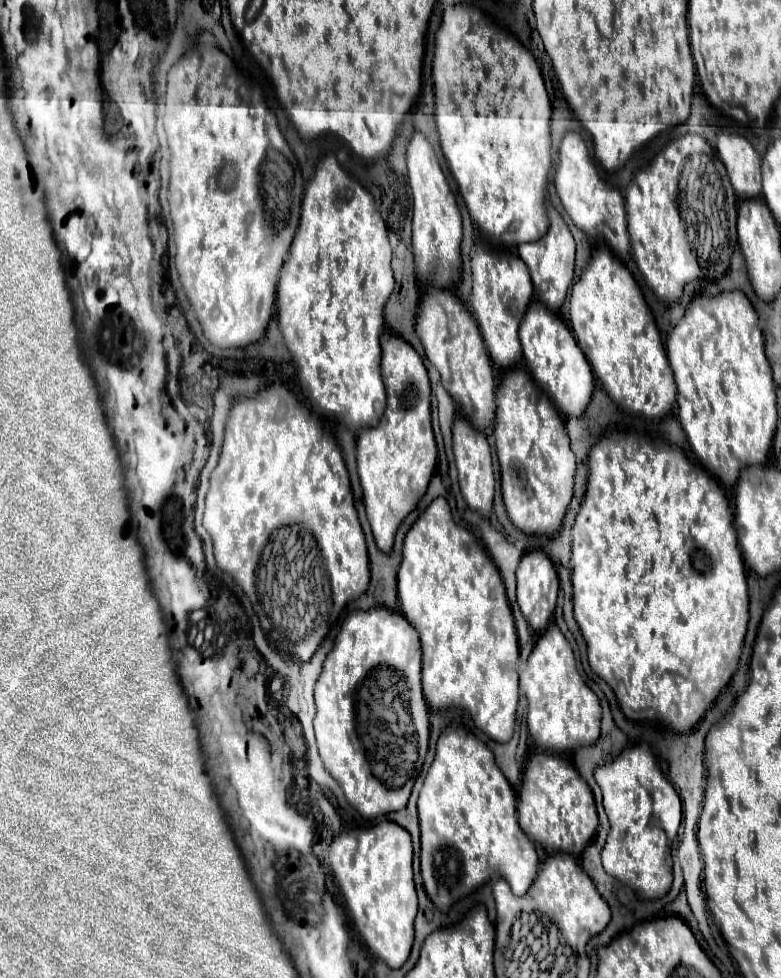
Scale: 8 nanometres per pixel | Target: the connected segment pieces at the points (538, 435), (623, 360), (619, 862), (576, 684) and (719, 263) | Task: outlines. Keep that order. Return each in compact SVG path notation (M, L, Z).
M524 368L508 372L502 378L496 398L494 442L508 518L526 534L552 536L562 526L564 512L572 498L576 472L576 458L570 450L564 420Z
M600 244L580 280L572 286L570 298L570 324L576 342L580 344L586 360L592 366L594 376L602 382L606 394L622 408L650 414L652 418L664 418L676 404L676 383L670 370L670 362L666 358L666 350L660 338L660 332L654 324L654 318L644 302L644 296L632 278L632 274L614 258L612 250Z
M644 742L635 743L616 760L598 766L594 776L602 790L604 808L610 820L608 840L602 850L606 874L630 884L642 900L662 898L672 886L670 846L674 836L678 836L682 820L682 802L678 792L662 774L659 763Z
M550 624L538 638L526 664L520 668L520 690L528 698L528 732L540 750L566 754L598 742L602 718L598 696L580 678L574 652L556 624Z
M686 134L670 142L652 164L634 176L626 188L626 220L632 242L632 254L638 270L644 276L646 286L664 304L676 304L688 282L712 276L720 280L728 266L732 252L736 250L736 210L738 200L734 188L726 176L726 168L720 162L716 150L698 134Z

